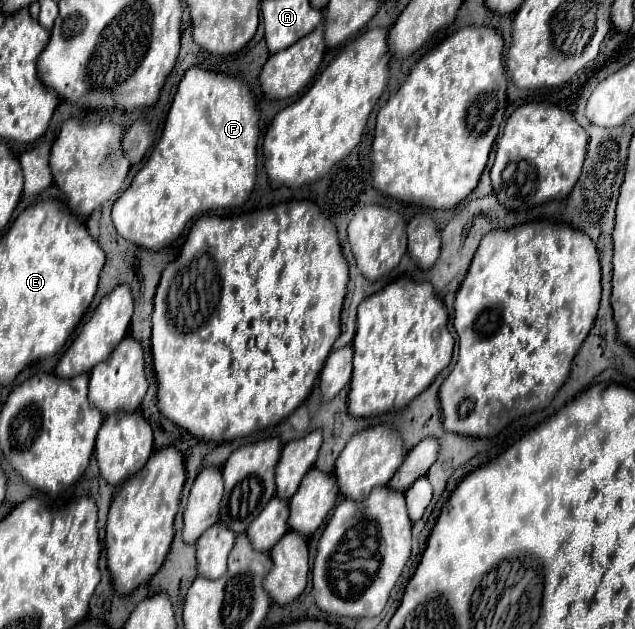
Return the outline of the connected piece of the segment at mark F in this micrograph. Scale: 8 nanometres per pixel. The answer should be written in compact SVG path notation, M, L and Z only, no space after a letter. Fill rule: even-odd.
M198 65L186 69L168 111L164 133L158 145L132 179L130 187L114 203L112 221L116 233L134 245L158 251L170 245L170 241L174 241L196 215L244 205L256 185L256 145L260 135L258 121L258 103L242 77L214 73Z

